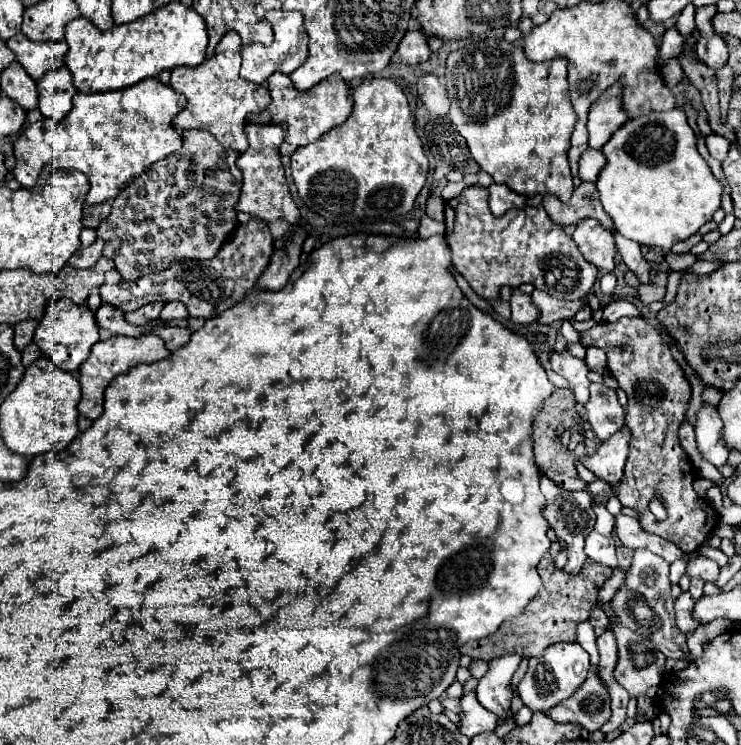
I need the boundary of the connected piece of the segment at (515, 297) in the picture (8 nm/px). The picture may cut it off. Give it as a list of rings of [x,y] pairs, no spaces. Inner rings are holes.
[[[512,288],[510,308],[512,308],[512,322],[516,322],[516,324],[536,324],[538,308],[532,304],[530,296],[522,294],[518,288]]]

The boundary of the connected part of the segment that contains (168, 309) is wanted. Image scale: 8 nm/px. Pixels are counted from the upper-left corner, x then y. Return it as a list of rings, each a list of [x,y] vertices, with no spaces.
[[[172,300],[172,302],[164,302],[164,308],[162,308],[162,316],[160,318],[164,318],[164,320],[184,320],[188,316],[188,312],[186,312],[186,306],[184,306],[184,302],[180,302],[180,300]]]

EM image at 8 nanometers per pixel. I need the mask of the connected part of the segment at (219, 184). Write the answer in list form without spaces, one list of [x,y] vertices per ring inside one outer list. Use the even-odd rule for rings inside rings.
[[[188,130],[182,136],[184,144],[180,152],[158,160],[144,172],[132,180],[120,196],[116,196],[112,204],[112,212],[98,226],[98,236],[106,242],[104,256],[114,260],[116,270],[122,274],[122,280],[136,280],[150,272],[160,272],[168,268],[170,262],[176,260],[208,260],[214,258],[218,248],[228,240],[232,230],[236,228],[236,202],[242,188],[242,172],[236,166],[238,152],[220,146],[208,132],[204,130]]]

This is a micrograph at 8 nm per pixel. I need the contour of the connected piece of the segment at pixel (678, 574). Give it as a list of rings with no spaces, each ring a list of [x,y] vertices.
[[[676,560],[670,564],[670,582],[678,584],[678,580],[684,576],[686,572],[686,560]]]

